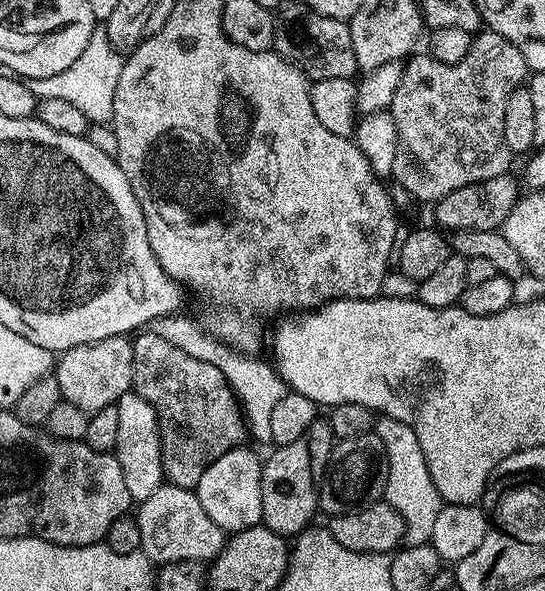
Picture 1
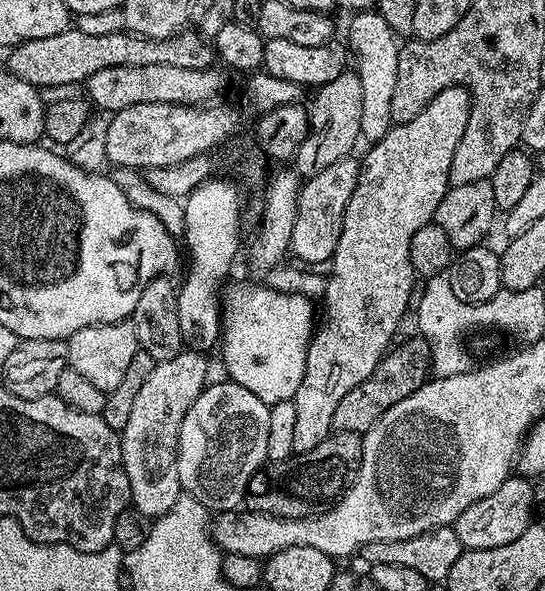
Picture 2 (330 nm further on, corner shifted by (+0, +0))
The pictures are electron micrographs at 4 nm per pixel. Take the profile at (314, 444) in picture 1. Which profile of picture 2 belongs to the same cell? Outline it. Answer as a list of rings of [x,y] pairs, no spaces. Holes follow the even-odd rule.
[[[464,88],[442,90],[442,94],[435,96],[417,116],[393,123],[388,133],[362,156],[358,184],[354,186],[354,194],[346,206],[342,234],[330,261],[332,273],[329,271],[326,276],[326,290],[322,297],[324,321],[321,324],[319,321],[308,344],[306,370],[294,400],[294,410],[298,410],[298,418],[294,421],[296,454],[314,450],[318,442],[332,435],[334,410],[338,410],[338,402],[342,402],[350,390],[377,375],[381,360],[397,339],[396,327],[403,322],[407,312],[409,315],[414,300],[410,238],[414,238],[422,226],[433,223],[438,202],[442,202],[448,193],[450,162],[454,162],[454,150],[458,150],[458,142],[462,142],[462,134],[466,130],[469,103],[468,91]]]

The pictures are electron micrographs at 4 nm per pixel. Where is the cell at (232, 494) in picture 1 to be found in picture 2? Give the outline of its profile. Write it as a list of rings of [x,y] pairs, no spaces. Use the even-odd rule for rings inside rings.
[[[209,383],[182,418],[176,465],[181,489],[213,513],[237,511],[245,503],[248,483],[268,460],[266,434],[270,434],[269,405],[250,394],[246,386]]]

